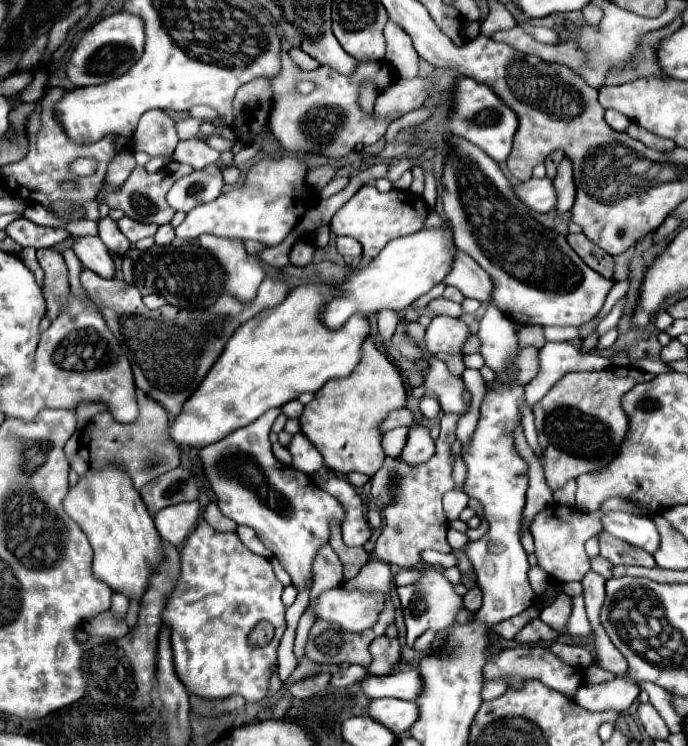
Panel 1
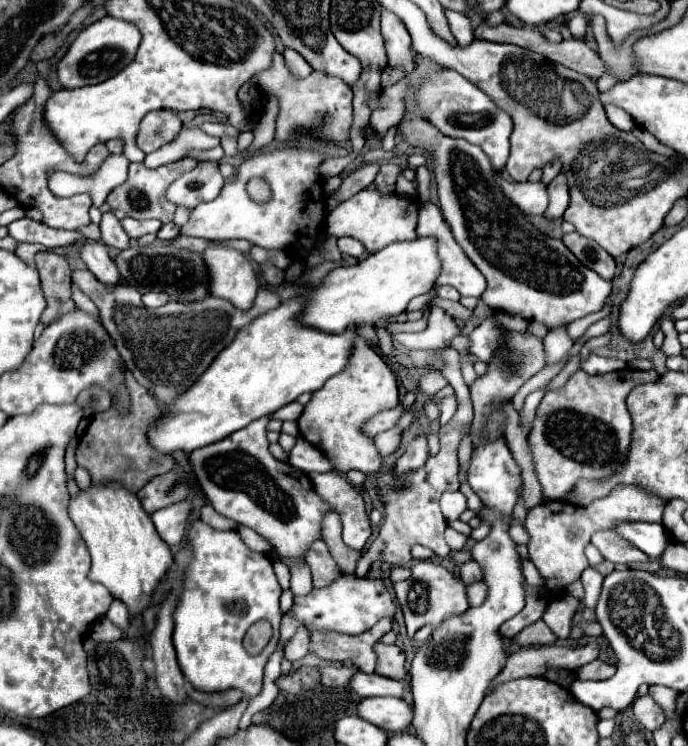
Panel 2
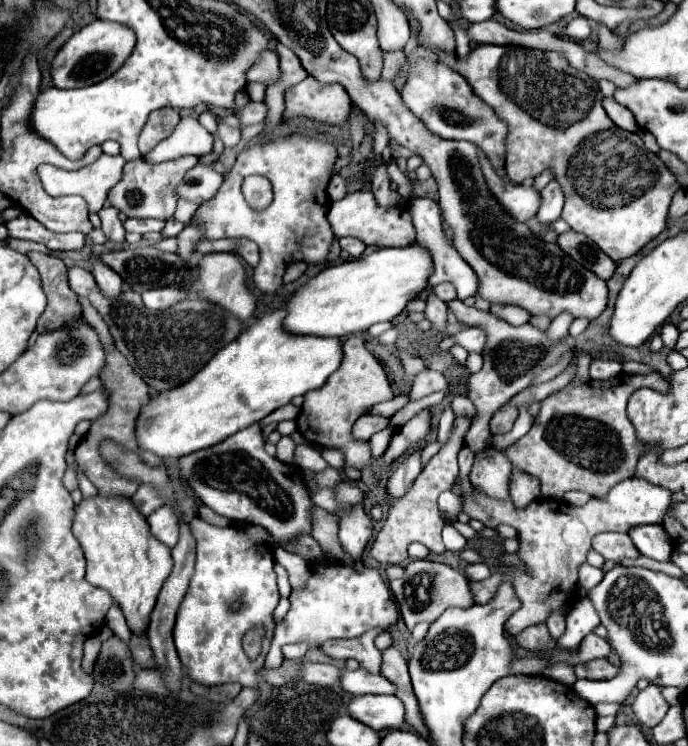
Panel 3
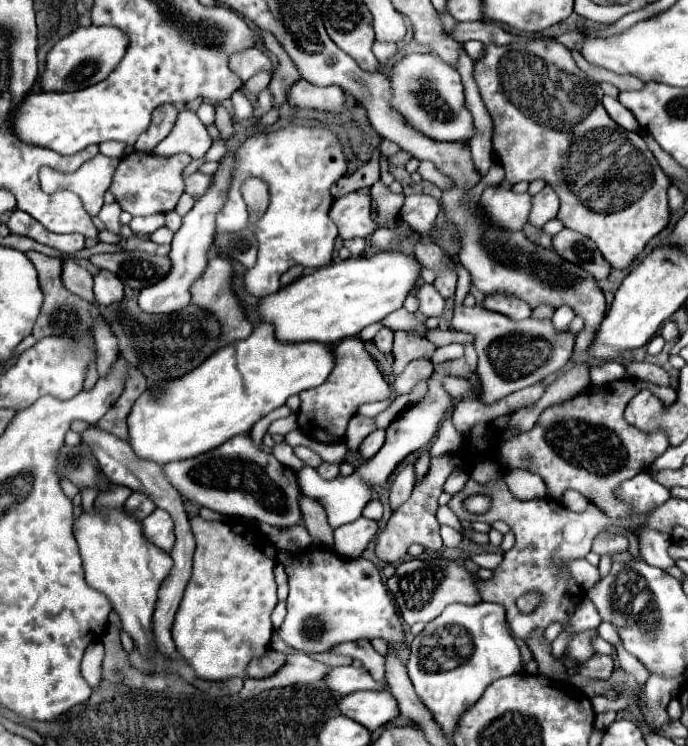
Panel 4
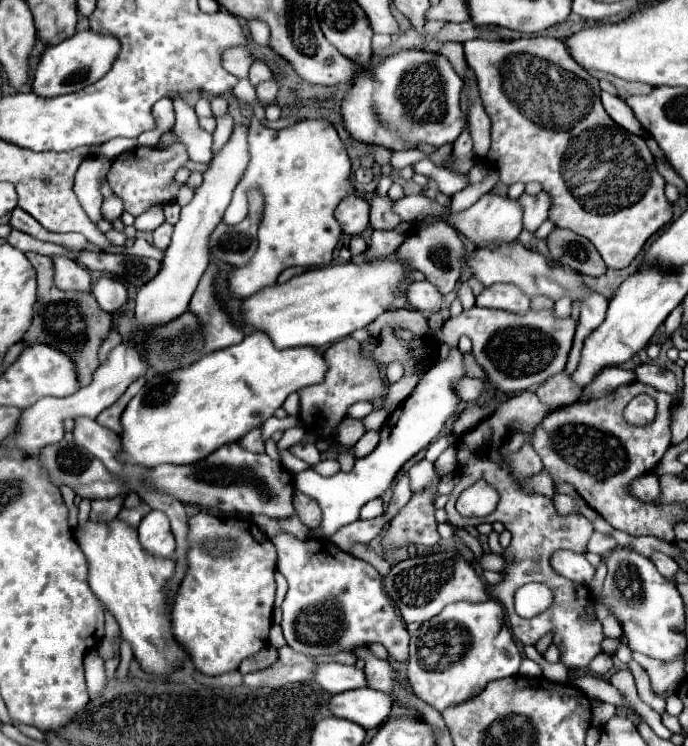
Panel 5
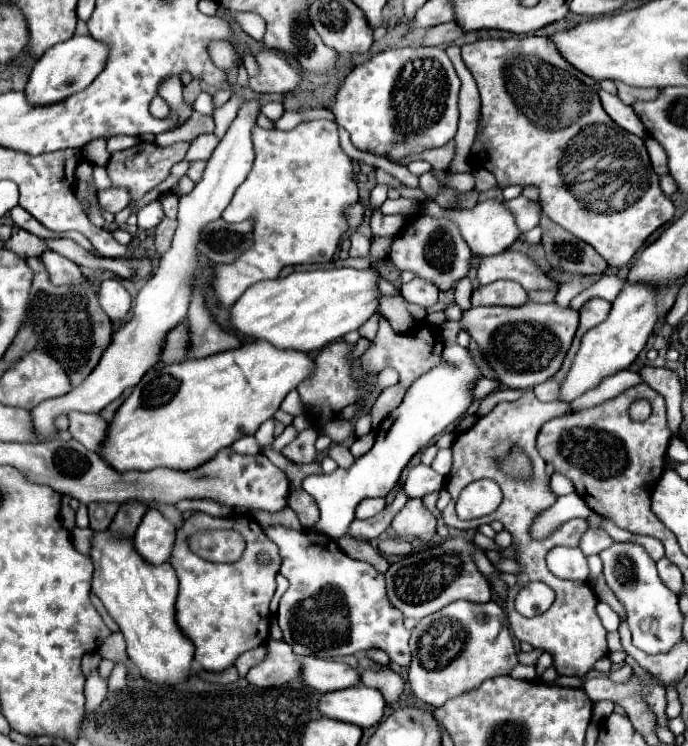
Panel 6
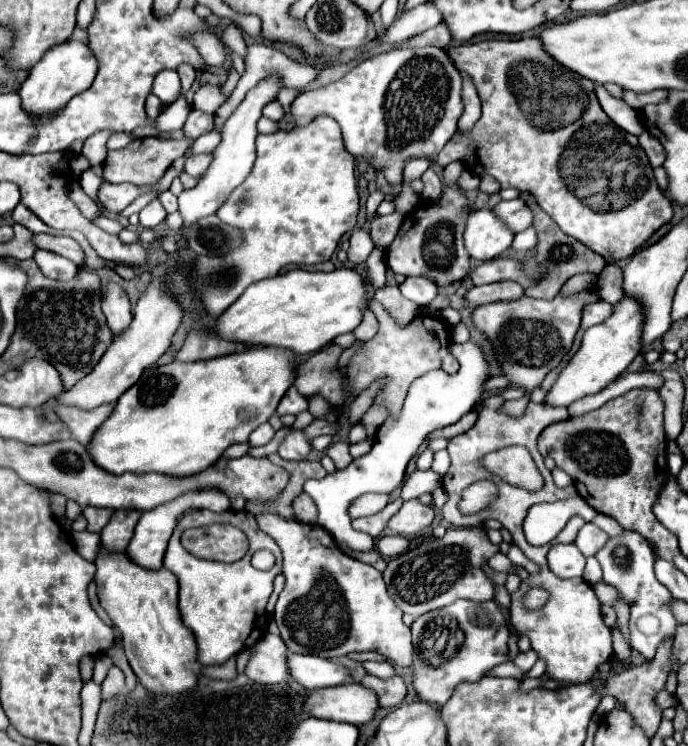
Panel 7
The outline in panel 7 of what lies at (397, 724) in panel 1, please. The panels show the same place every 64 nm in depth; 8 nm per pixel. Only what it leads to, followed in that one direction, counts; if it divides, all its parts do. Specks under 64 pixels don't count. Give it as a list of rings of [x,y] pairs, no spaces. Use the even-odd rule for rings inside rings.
[[[344,684],[336,688],[322,688],[312,692],[304,700],[304,710],[310,716],[348,722],[348,724],[368,724],[378,712],[378,696],[362,684]]]

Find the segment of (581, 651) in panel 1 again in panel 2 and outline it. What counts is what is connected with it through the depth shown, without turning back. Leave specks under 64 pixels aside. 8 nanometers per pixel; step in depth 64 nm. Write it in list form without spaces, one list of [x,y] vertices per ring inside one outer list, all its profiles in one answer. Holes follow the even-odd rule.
[[[592,642],[586,646],[532,646],[532,648],[522,648],[520,652],[514,652],[508,656],[504,672],[500,672],[488,686],[486,694],[492,694],[496,686],[502,682],[508,682],[512,678],[520,676],[544,676],[548,666],[558,666],[558,668],[570,668],[578,670],[584,664],[596,660],[600,656],[600,644]]]

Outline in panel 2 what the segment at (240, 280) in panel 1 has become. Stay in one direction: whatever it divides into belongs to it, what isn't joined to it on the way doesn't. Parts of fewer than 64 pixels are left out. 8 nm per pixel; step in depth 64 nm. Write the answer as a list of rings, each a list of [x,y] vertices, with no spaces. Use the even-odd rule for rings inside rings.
[[[210,242],[204,250],[204,260],[210,270],[210,294],[230,300],[240,310],[252,308],[260,286],[252,260],[220,242]]]

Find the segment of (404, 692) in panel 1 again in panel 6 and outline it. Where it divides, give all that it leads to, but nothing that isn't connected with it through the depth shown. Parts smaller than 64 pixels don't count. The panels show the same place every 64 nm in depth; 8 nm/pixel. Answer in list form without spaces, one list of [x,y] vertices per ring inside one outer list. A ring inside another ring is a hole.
[[[310,656],[302,660],[302,680],[320,692],[334,692],[360,684],[360,674],[348,664]]]

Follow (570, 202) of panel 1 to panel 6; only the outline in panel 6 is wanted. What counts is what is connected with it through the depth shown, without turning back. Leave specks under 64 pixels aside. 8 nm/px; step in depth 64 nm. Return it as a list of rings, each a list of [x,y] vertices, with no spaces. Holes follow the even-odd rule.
[[[518,196],[508,202],[508,208],[512,208],[512,212],[516,212],[516,224],[518,224],[520,232],[528,232],[540,224],[540,214],[542,214],[540,202],[532,202],[526,196]]]

